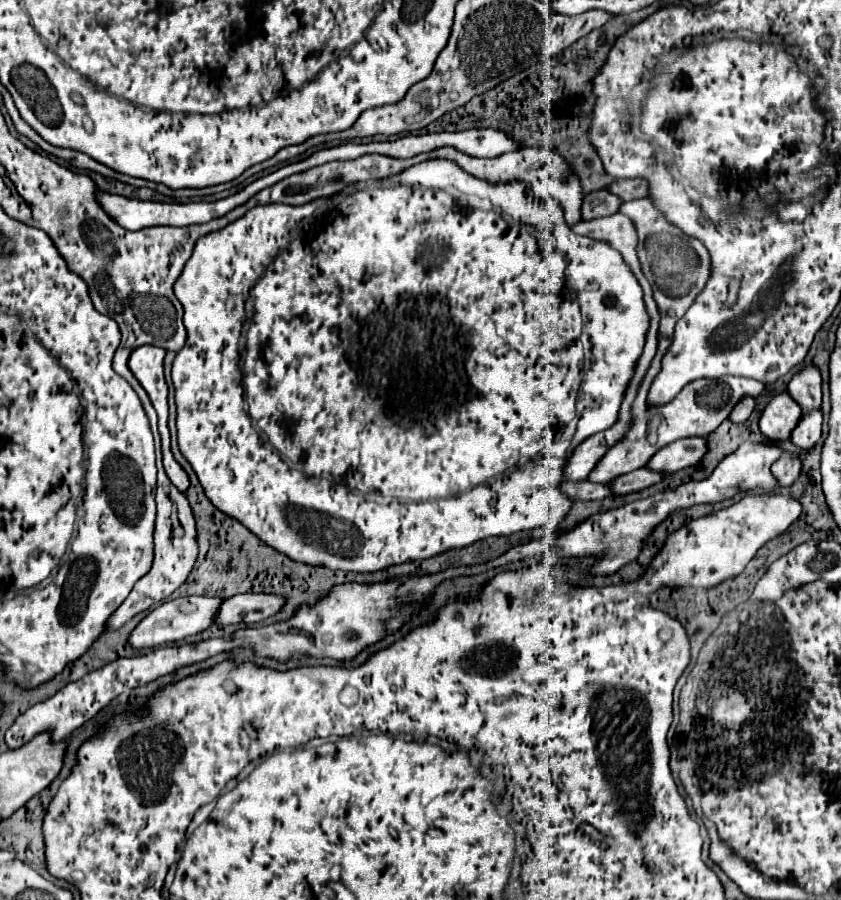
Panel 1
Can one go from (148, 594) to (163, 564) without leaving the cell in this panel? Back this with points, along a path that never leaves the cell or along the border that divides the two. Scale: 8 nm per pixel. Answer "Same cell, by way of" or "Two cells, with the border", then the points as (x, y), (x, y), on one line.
Same cell, by way of (154, 581)

